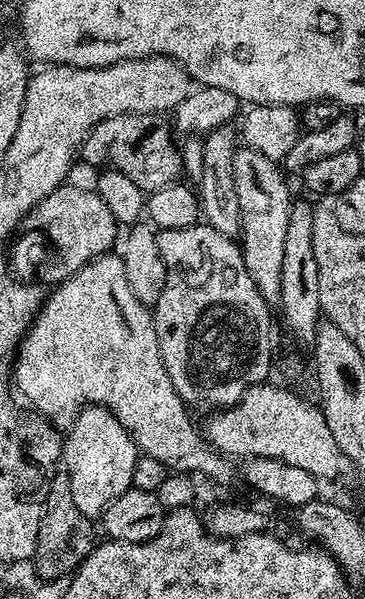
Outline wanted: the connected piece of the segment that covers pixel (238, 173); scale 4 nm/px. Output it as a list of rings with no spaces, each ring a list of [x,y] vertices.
[[[241,145],[237,149],[232,179],[240,209],[238,238],[242,243],[246,272],[250,272],[250,280],[254,280],[258,292],[262,292],[269,304],[279,303],[282,292],[282,251],[286,245],[286,224],[290,224],[290,208],[294,201],[284,177],[285,171],[278,165],[277,159],[262,156],[262,152],[254,152],[254,148],[249,146]]]

